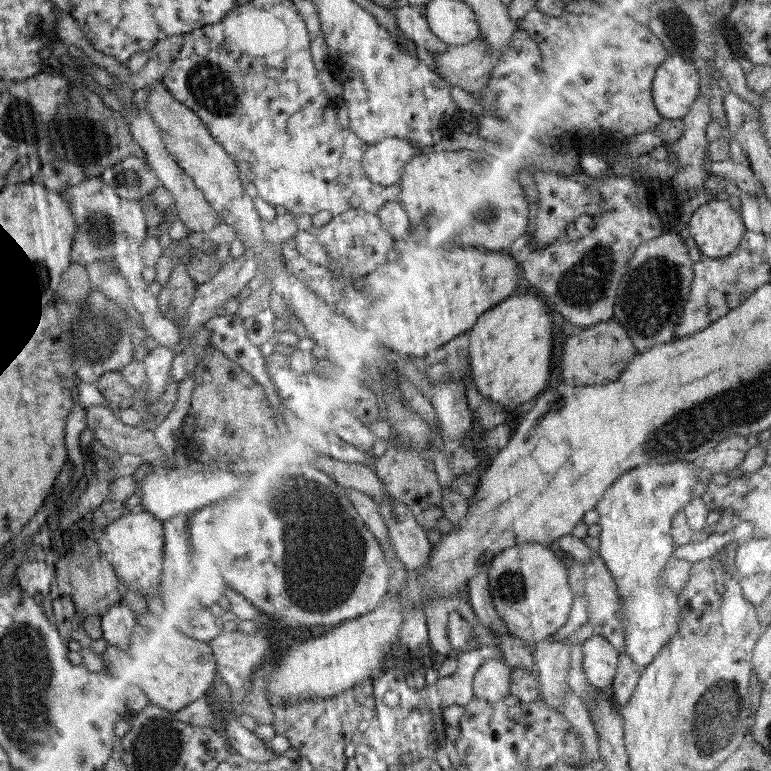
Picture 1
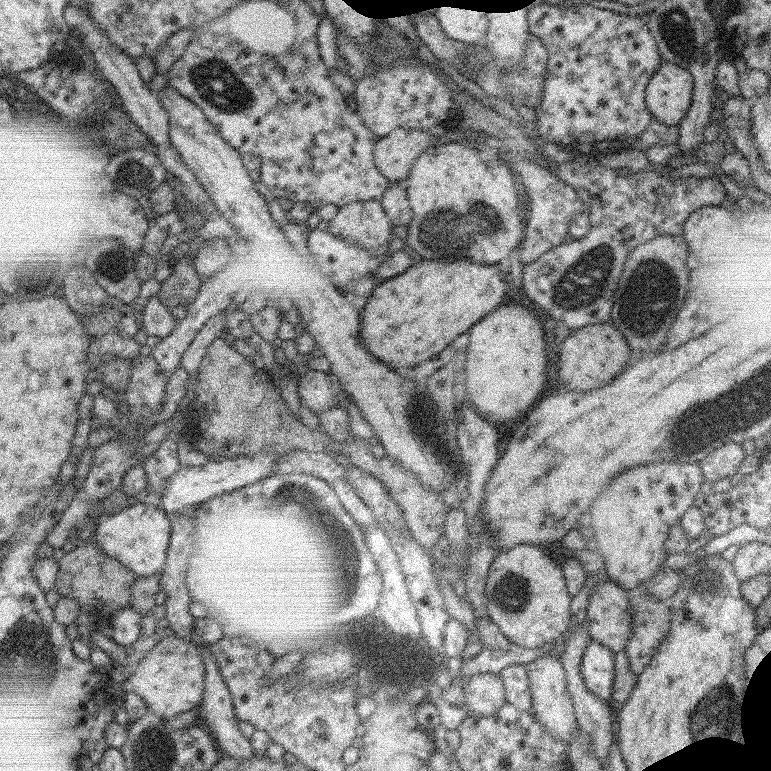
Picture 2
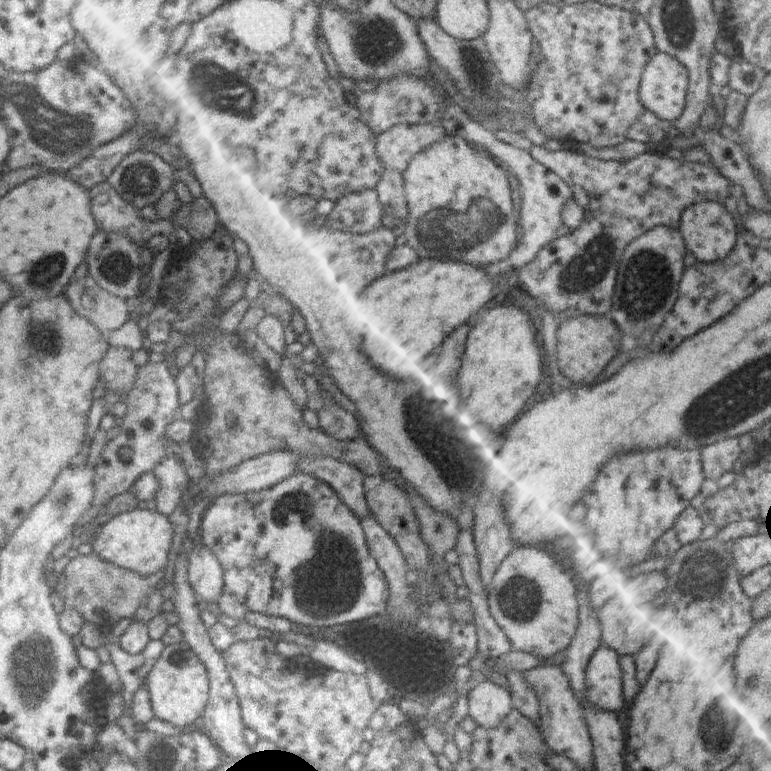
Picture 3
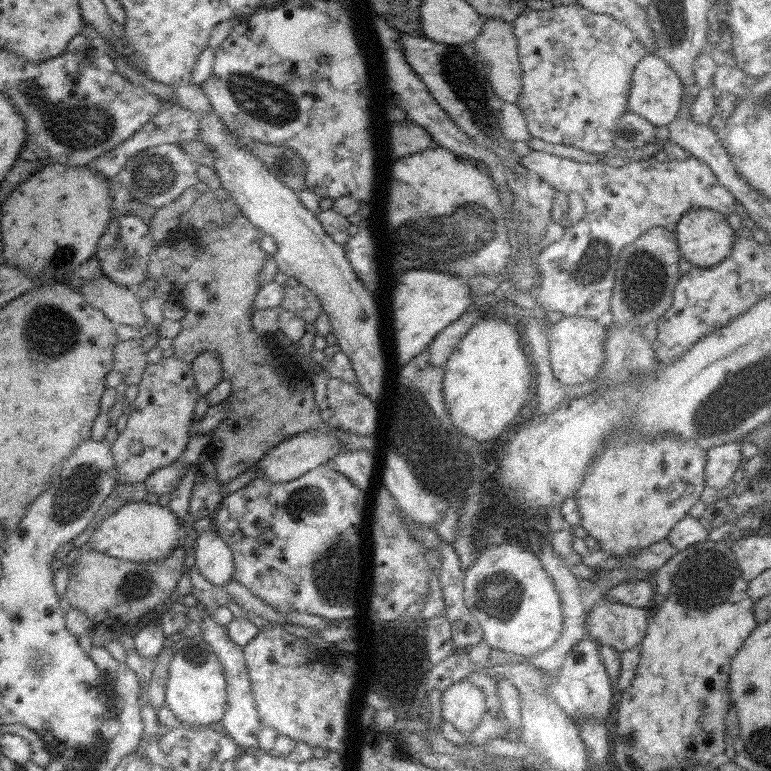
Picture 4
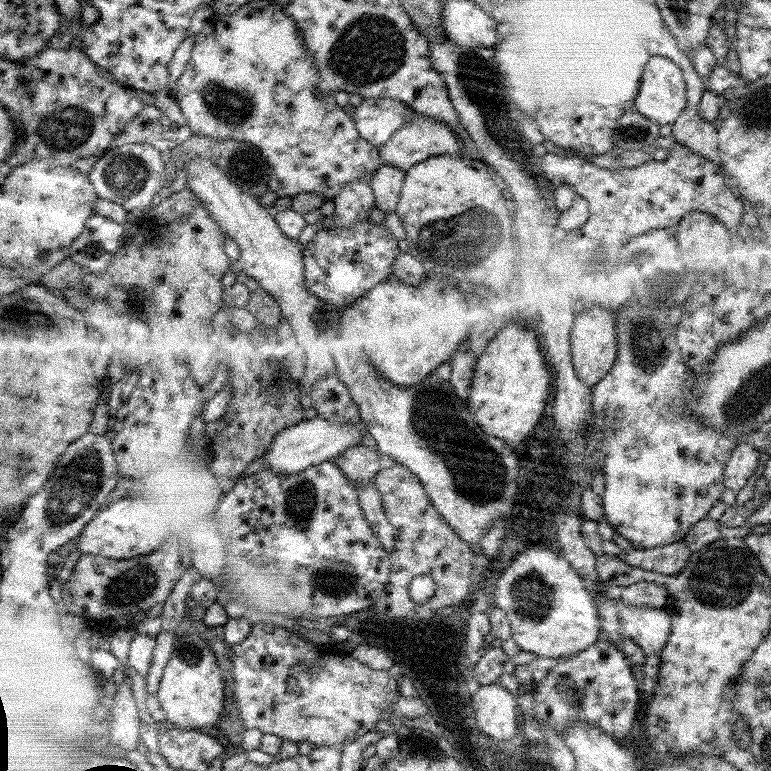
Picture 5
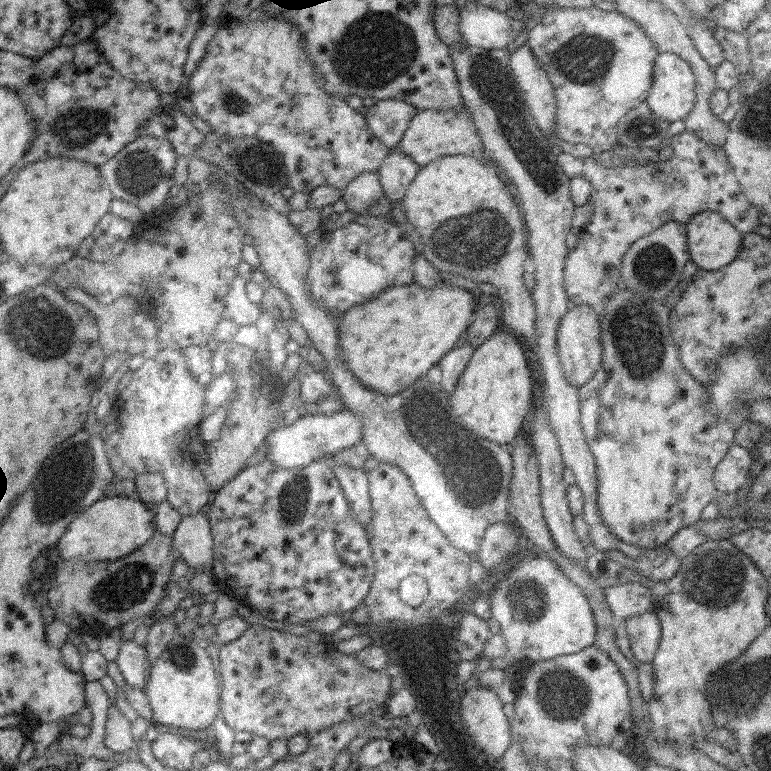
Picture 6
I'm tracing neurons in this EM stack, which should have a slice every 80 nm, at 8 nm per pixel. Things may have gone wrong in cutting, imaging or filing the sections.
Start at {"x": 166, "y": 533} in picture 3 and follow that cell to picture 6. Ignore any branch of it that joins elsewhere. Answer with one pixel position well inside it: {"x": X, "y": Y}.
{"x": 112, "y": 529}

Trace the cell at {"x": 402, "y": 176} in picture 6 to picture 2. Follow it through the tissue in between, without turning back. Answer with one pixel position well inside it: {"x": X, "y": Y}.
{"x": 395, "y": 202}

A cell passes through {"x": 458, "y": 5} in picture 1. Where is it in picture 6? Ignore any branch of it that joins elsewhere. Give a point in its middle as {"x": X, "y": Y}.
{"x": 483, "y": 28}

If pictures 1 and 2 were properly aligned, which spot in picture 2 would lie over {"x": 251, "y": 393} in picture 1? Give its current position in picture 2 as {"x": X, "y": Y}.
{"x": 256, "y": 387}

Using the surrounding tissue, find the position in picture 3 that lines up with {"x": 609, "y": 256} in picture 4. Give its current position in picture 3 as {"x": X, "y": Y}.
{"x": 615, "y": 251}

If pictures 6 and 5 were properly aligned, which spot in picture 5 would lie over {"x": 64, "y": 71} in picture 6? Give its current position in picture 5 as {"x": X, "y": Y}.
{"x": 54, "y": 72}

